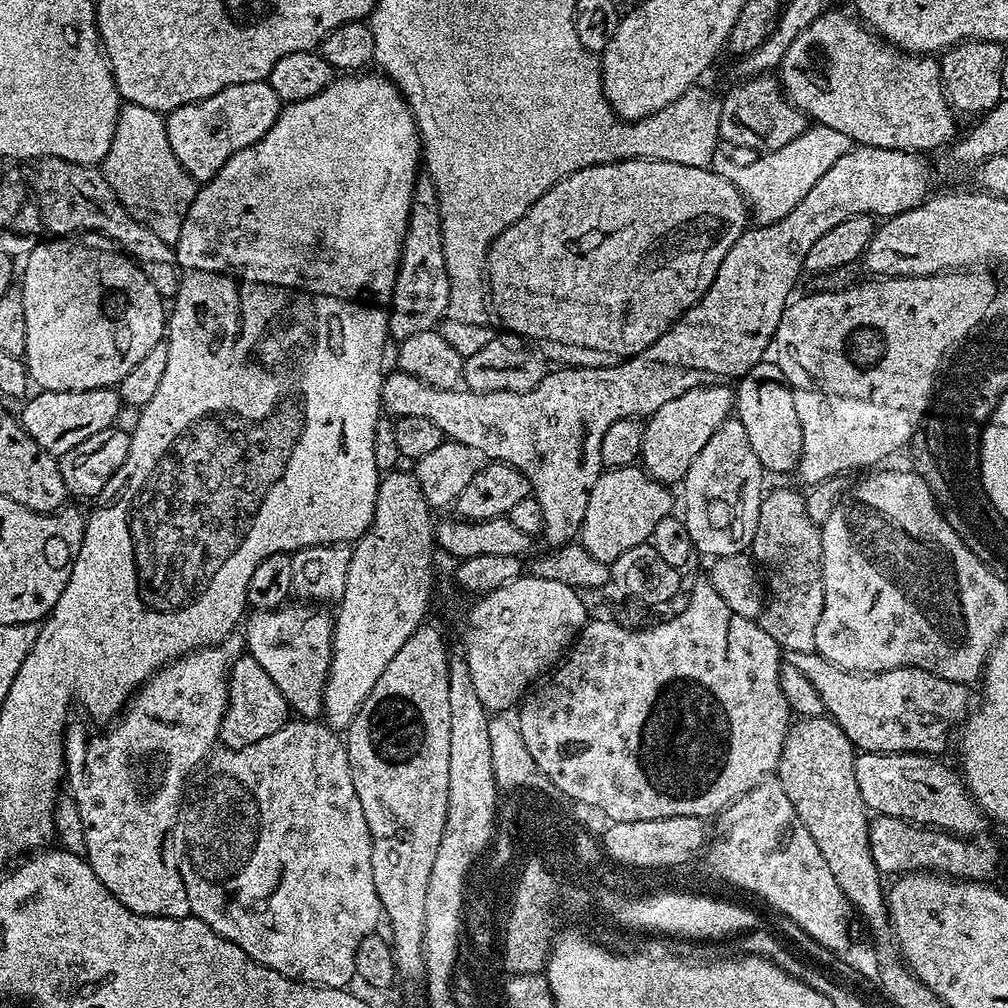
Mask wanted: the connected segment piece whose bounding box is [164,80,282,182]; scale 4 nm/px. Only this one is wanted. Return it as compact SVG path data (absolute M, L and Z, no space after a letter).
M263 80L231 84L218 90L218 94L210 98L187 104L167 113L164 122L166 138L170 138L170 150L174 150L174 158L178 158L178 162L191 174L193 180L207 182L216 177L218 170L226 166L230 157L238 154L240 150L254 146L266 135L270 126L274 126L274 122L280 117L281 107L282 102L278 94L274 94L272 87Z

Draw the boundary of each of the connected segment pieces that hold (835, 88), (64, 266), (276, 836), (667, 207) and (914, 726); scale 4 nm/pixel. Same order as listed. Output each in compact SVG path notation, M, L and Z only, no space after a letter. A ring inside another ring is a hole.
M826 11L817 20L810 22L810 26L802 30L798 38L794 38L790 50L786 50L786 58L782 58L778 69L778 81L789 103L819 127L846 134L849 142L856 146L928 154L931 148L951 145L957 135L957 117L944 94L939 63L920 54L900 51L862 26L855 15L847 16L844 12L836 11ZM812 51L824 55L824 60L828 63L828 73L825 76L819 76L815 66L811 64L812 56L808 52Z
M48 238L43 242L36 245L36 248L28 253L24 264L24 284L22 283L22 291L24 293L24 305L26 306L26 350L23 354L23 359L28 366L28 375L33 381L36 380L40 383L39 387L46 392L81 392L82 390L94 390L95 388L111 388L119 385L122 378L126 378L126 374L130 374L130 370L134 370L134 366L138 366L138 362L152 349L154 346L158 346L166 336L166 300L165 297L158 294L158 290L154 290L154 282L150 282L150 278L146 278L146 274L141 268L129 260L123 252L119 250L111 250L107 252L104 248L91 248L88 244L75 244L77 241L72 238Z
M296 718L274 730L274 734L262 738L262 742L254 742L245 748L221 747L213 751L195 773L194 783L187 789L186 803L179 813L175 836L176 844L180 847L178 875L184 883L191 915L206 922L206 926L210 926L210 930L214 930L222 938L237 944L255 964L266 966L286 978L322 988L347 989L351 985L348 983L353 982L356 975L355 951L362 938L380 928L378 926L382 924L382 909L374 890L372 839L366 826L366 814L362 814L362 802L358 802L358 794L354 790L348 749L345 741L326 723L312 718Z
M616 160L613 164L595 164L562 178L553 188L546 190L538 202L531 204L526 214L518 218L518 222L502 230L502 234L498 234L490 246L486 284L490 289L490 304L495 319L497 316L501 326L509 328L516 336L540 340L539 351L549 361L560 360L556 362L564 366L614 367L646 350L688 308L704 297L704 292L714 282L718 266L722 266L722 258L726 258L726 250L730 250L730 246L734 246L734 242L738 242L738 238L749 227L750 209L744 195L732 185L727 175L720 173L719 176L712 171L711 167L695 168L661 160Z
M798 652L790 664L810 682L823 711L860 752L919 752L940 754L952 727L963 725L969 715L969 685L938 678L921 668L895 668L879 674L845 672L816 652Z

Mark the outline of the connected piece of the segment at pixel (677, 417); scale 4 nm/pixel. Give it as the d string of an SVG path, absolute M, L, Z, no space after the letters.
M724 384L687 390L686 394L681 394L659 407L656 413L647 417L643 425L644 437L639 463L644 471L665 486L679 485L702 446L706 446L706 442L710 440L710 434L718 430L722 421L729 419L733 408L733 389Z

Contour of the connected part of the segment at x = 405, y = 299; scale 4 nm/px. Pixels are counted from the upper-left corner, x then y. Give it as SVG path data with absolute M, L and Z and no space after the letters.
M427 174L421 175L412 191L412 209L408 215L408 229L400 251L400 265L387 305L388 333L399 342L414 334L433 331L443 321L450 302L450 282L446 274L446 262L442 254L442 226L440 203Z

